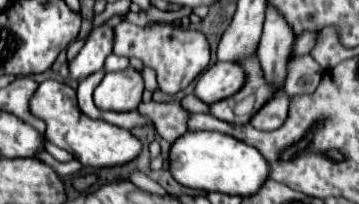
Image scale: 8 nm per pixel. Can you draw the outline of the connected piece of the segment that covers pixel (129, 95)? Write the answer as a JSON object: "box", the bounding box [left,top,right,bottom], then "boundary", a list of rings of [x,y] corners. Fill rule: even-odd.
{"box":[94,67,144,111],"boundary":[[[128,67],[124,71],[106,73],[102,83],[94,91],[94,103],[104,111],[134,111],[144,93],[142,75]]]}

